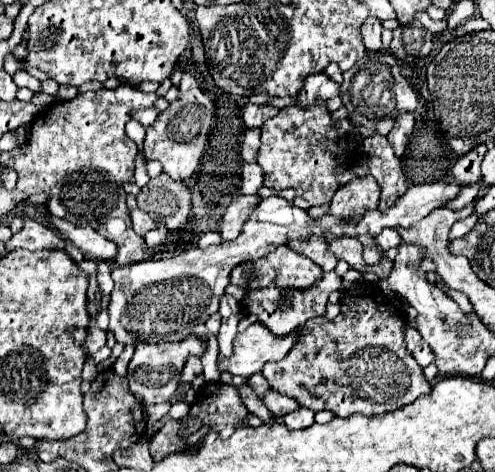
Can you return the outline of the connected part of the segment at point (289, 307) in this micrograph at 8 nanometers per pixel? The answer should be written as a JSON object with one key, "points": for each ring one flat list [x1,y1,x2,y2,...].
{"points":[[330,271,324,273,324,277,320,281,316,281,316,285,312,285,312,289,276,289,276,285,268,285,264,289,256,289,256,291,248,291,242,305,248,313,256,313,258,321,262,325,266,325,270,329,270,333,274,335,282,335,286,337,288,333,294,333,298,327,302,327,308,319,312,317,320,317,326,313,326,303,328,303,328,295,332,291,342,291,342,279]]}

